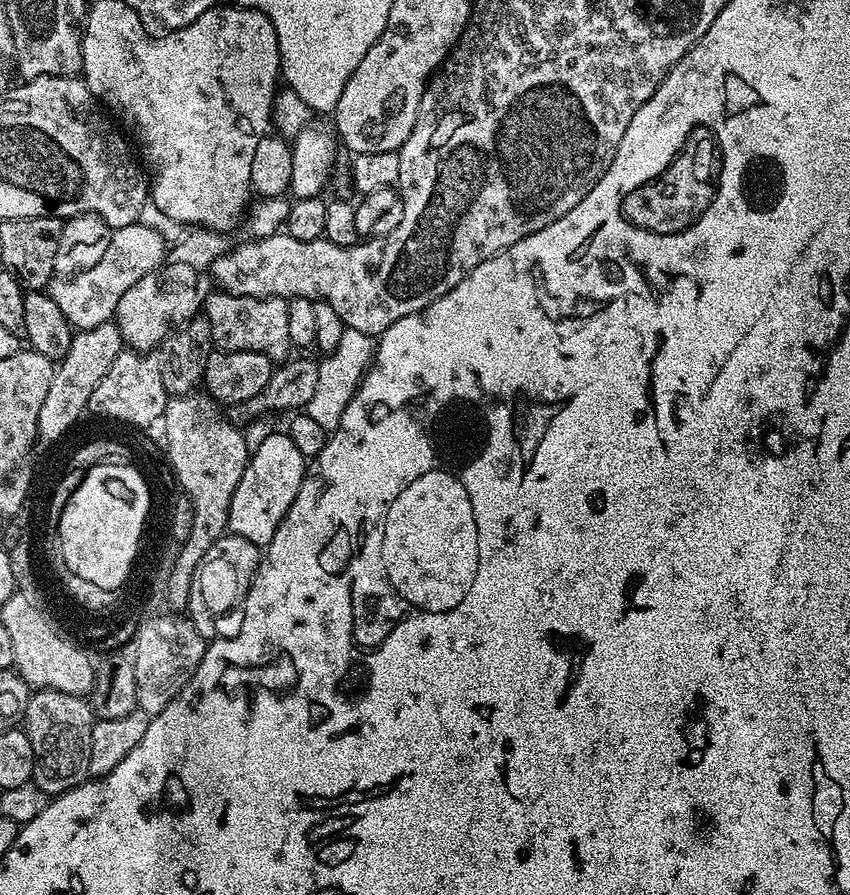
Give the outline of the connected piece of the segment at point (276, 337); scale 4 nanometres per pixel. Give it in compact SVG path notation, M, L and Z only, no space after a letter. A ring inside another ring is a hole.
M212 290L204 298L202 316L209 320L212 343L221 352L257 352L266 354L274 362L284 362L289 359L288 351L293 351L294 345L290 342L288 301L280 296L250 298L249 296L230 294L223 290Z

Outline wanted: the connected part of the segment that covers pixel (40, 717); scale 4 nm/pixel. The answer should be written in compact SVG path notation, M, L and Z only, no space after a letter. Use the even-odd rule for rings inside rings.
M37 689L29 695L27 706L22 713L23 720L22 730L29 738L34 753L33 783L50 798L60 796L84 783L89 777L90 741L96 721L96 715L92 711L91 705L83 697L64 694L61 691Z

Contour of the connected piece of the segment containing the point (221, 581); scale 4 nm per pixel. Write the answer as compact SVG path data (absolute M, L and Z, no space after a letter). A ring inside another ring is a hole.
M225 534L206 550L202 562L196 568L194 577L194 589L196 588L196 604L204 612L191 613L190 619L196 625L196 629L205 638L217 635L216 624L212 616L220 616L228 612L232 607L243 605L244 596L250 590L252 580L256 577L256 567L262 559L261 549L254 542L250 542L241 536Z

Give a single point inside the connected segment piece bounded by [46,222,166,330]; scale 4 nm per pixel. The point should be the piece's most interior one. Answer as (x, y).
(90, 298)

